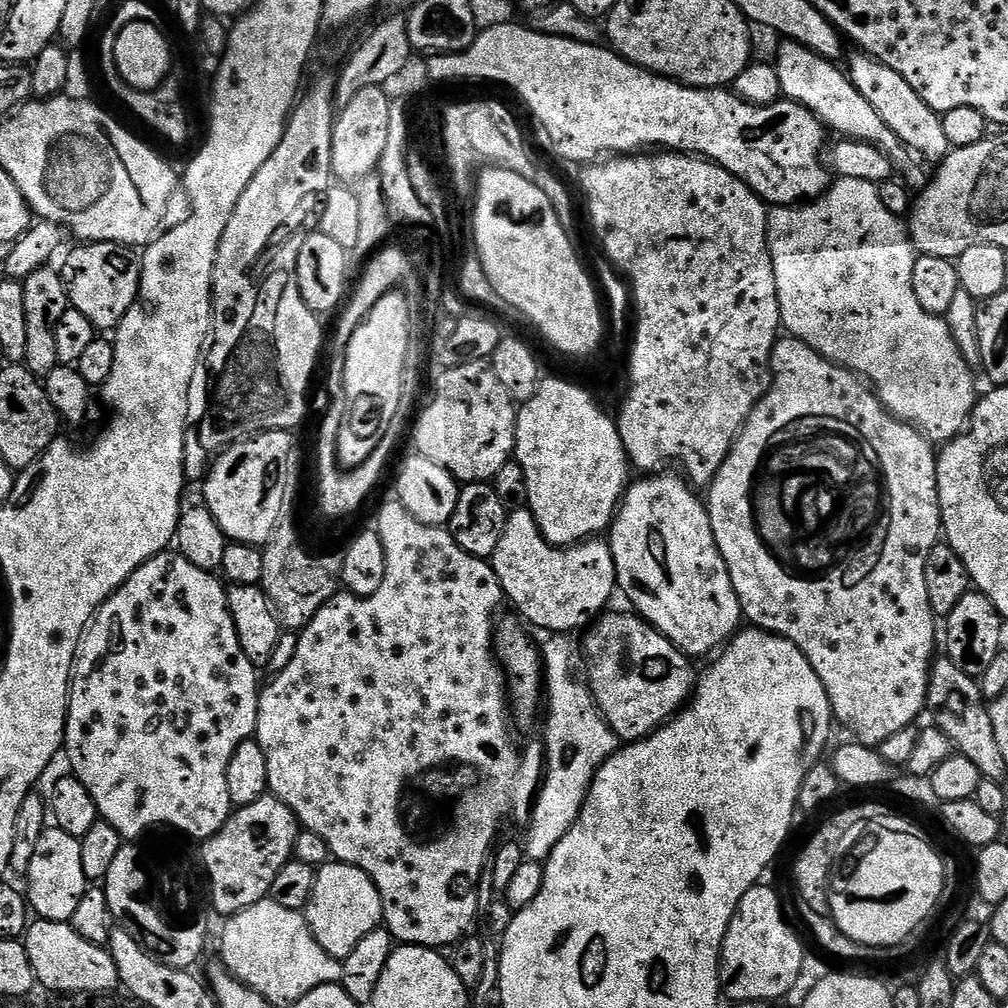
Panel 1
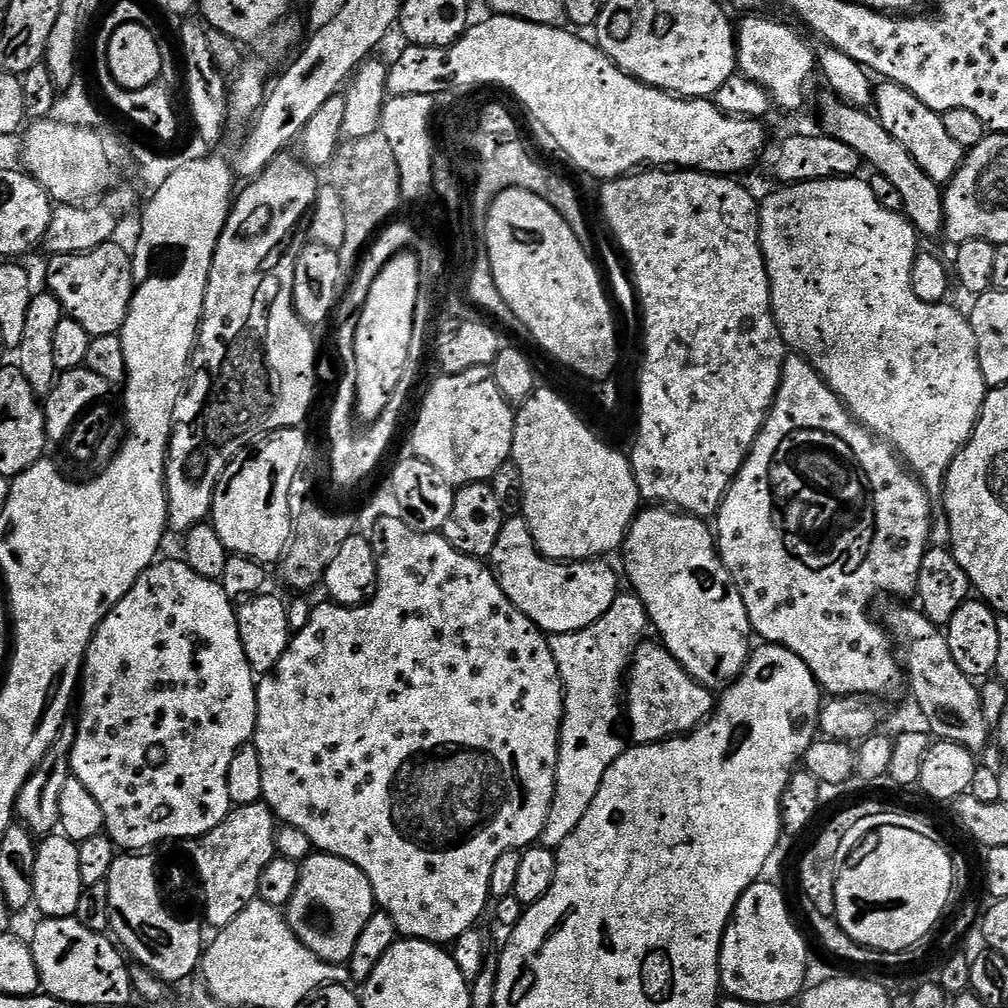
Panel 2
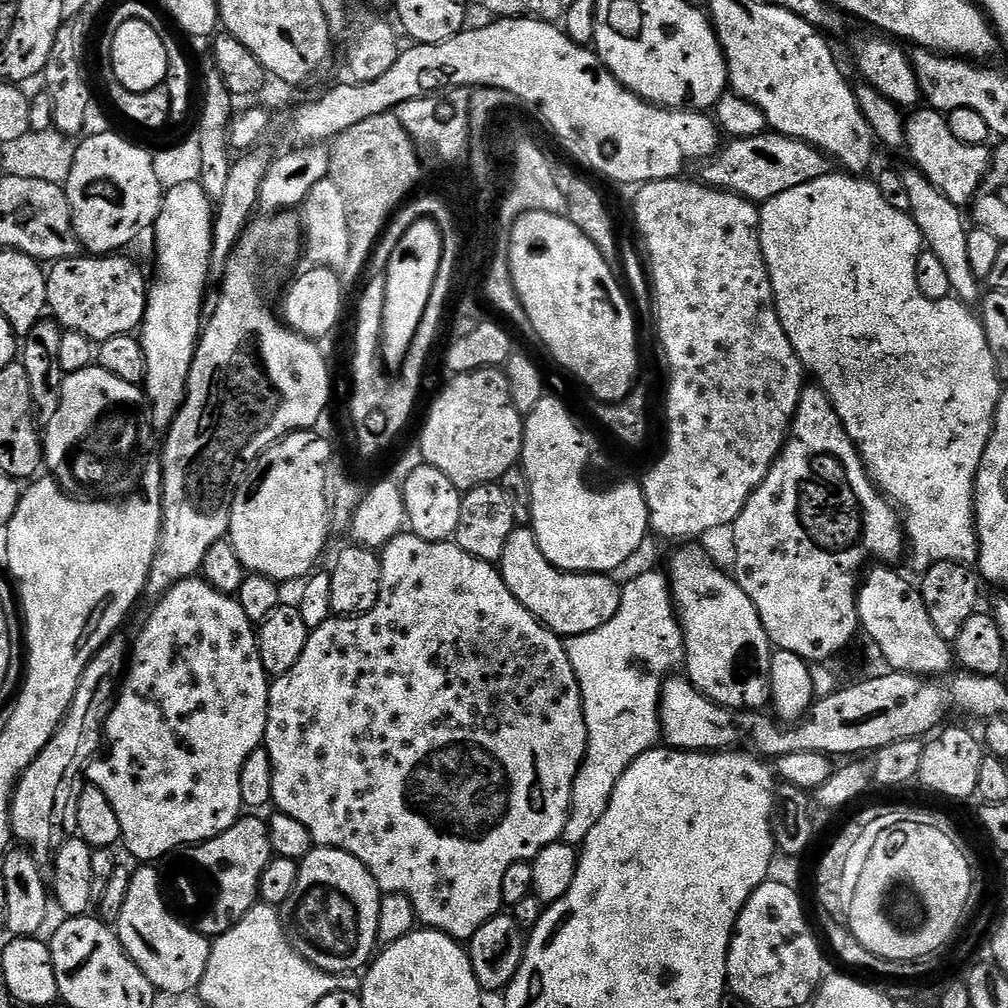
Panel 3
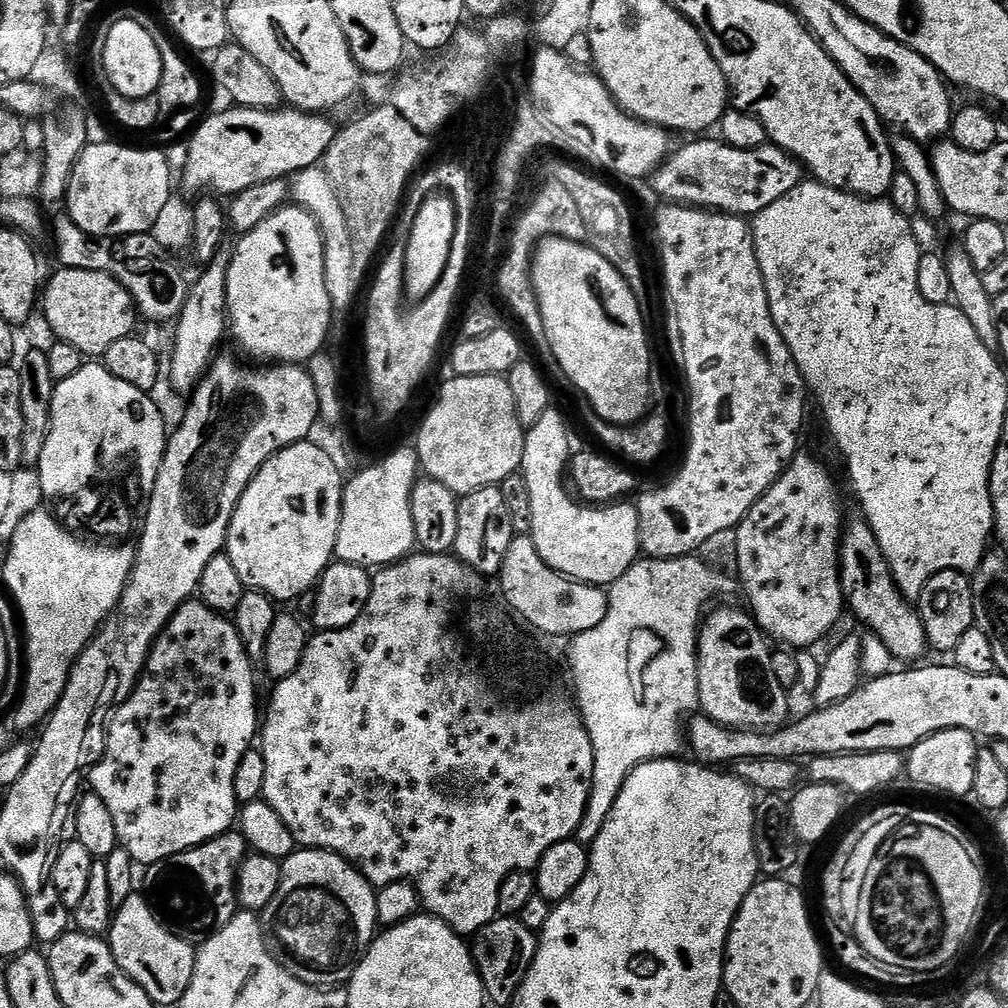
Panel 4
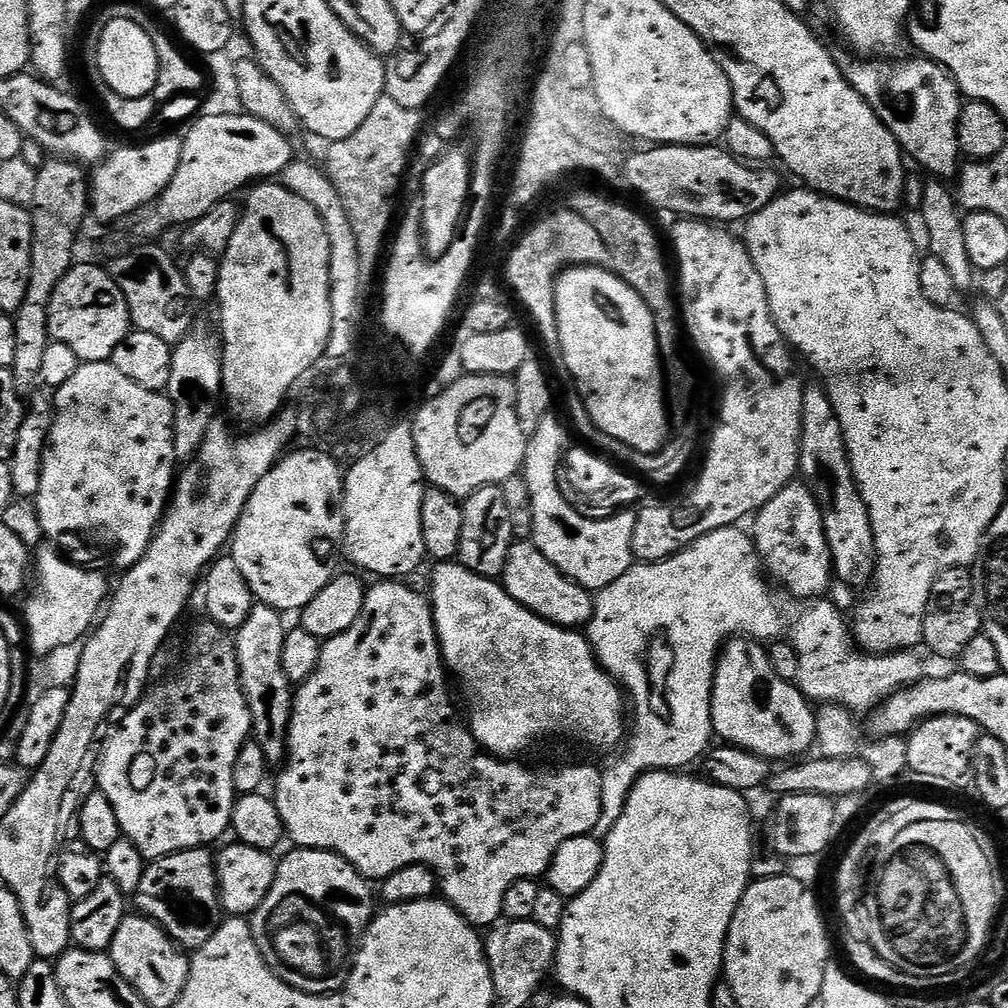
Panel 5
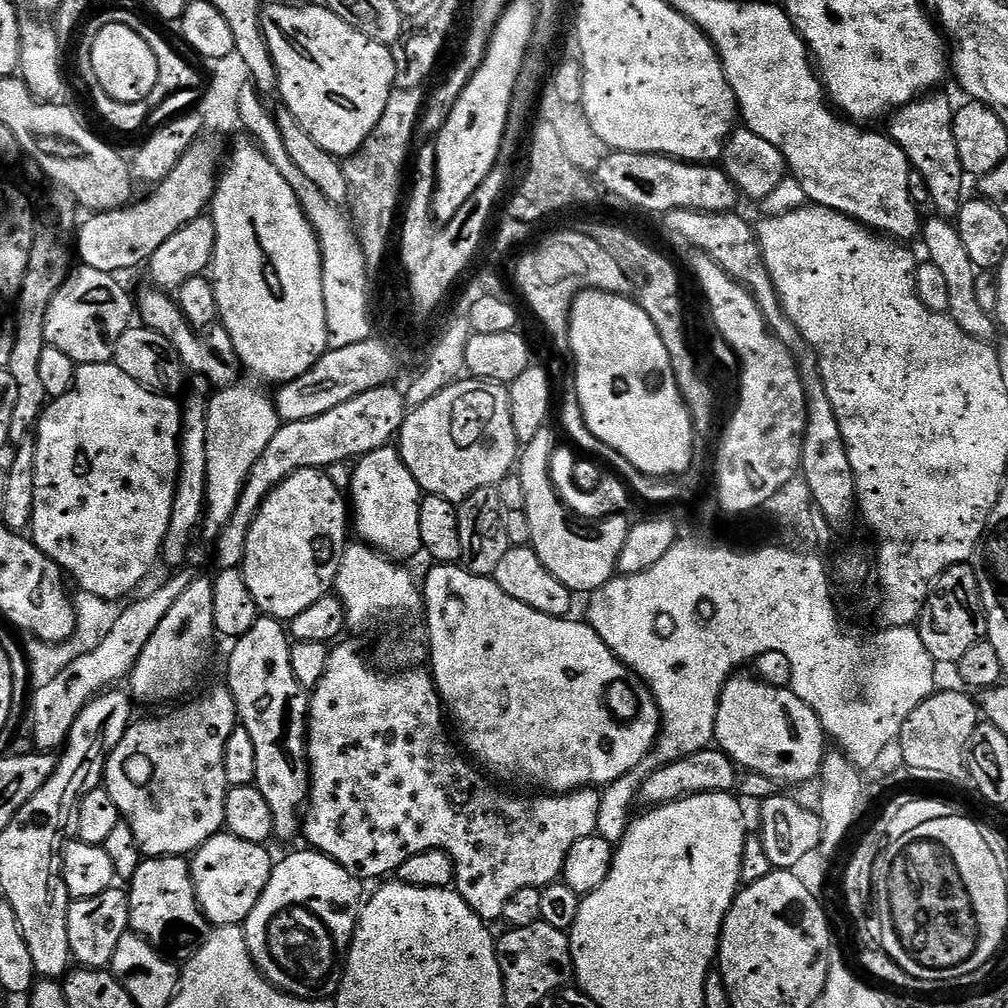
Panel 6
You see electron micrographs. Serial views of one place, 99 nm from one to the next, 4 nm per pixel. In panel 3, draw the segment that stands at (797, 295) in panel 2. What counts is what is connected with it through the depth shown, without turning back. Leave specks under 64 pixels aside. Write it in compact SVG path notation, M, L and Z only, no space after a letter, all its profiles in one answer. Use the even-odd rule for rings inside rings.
M829 174L818 178L814 182L806 182L806 186L794 186L794 190L786 190L786 194L778 194L778 198L770 198L763 201L760 208L760 249L764 255L764 261L768 267L770 274L770 282L772 283L772 293L776 299L776 309L778 310L778 318L782 322L782 330L786 330L786 338L790 338L790 346L794 346L794 350L798 354L798 358L802 362L805 373L809 377L812 376L815 383L825 392L830 398L830 402L834 406L834 410L838 414L838 418L842 422L842 426L846 430L856 448L860 451L860 457L864 460L864 468L868 472L868 476L872 479L873 484L880 489L881 493L898 509L904 526L904 534L906 537L906 548L912 552L912 568L917 574L927 572L930 566L934 566L938 562L954 562L965 566L972 566L978 560L978 541L976 539L976 475L980 469L982 462L982 454L988 445L988 439L992 437L992 423L996 420L996 407L1002 395L1002 381L1000 373L996 370L996 359L990 350L990 342L986 338L986 330L982 323L981 317L972 313L973 309L969 305L955 299L949 298L946 300L931 300L922 294L922 290L918 290L918 258L922 249L925 247L922 234L918 230L918 226L912 221L911 215L902 210L894 210L894 206L890 206L890 202L886 202L886 198L882 198L882 194L878 190L878 186L868 178L857 178L852 174Z

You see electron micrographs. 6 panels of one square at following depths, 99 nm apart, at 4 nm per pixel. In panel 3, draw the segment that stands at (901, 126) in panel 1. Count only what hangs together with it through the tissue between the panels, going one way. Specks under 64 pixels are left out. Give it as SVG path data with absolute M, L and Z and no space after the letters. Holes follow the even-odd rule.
M931 106L913 111L907 117L904 138L906 150L912 154L912 160L916 163L913 165L935 188L942 190L942 194L946 194L950 202L967 206L980 195L984 179L988 177L988 170L992 167L993 153L987 152L989 149L983 144L970 146L966 142L958 142L958 138L954 138L950 131L945 113L937 112Z

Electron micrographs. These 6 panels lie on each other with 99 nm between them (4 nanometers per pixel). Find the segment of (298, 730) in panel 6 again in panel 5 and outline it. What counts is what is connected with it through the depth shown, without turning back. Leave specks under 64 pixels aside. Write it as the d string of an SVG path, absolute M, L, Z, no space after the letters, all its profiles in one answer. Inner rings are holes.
M256 602L253 603L246 622L242 622L242 626L234 632L240 684L244 688L252 715L252 736L258 746L262 746L268 763L272 766L279 765L288 750L288 727L294 695L294 686L286 678L286 670L282 670L282 642L286 631L284 620L285 617L269 604Z

